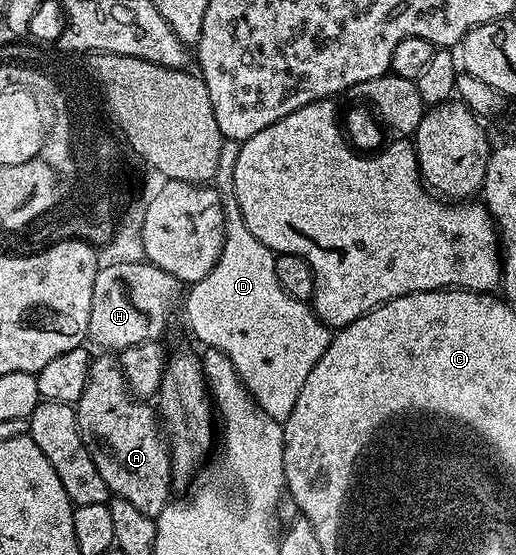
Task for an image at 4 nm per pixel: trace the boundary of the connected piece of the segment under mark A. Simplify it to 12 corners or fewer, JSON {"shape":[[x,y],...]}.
{"shape":[[93,360],[84,445],[111,496],[156,517],[171,502],[156,415],[118,419],[119,360]]}

